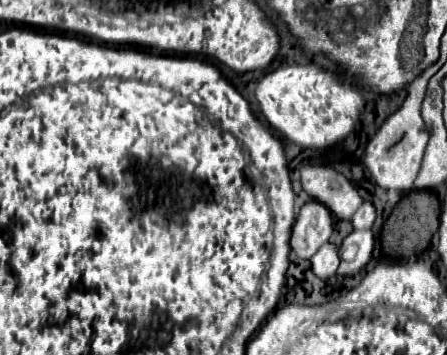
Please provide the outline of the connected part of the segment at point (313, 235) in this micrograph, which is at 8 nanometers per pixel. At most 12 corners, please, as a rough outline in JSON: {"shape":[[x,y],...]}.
{"shape":[[325,205],[301,207],[291,249],[311,259],[333,233]]}

